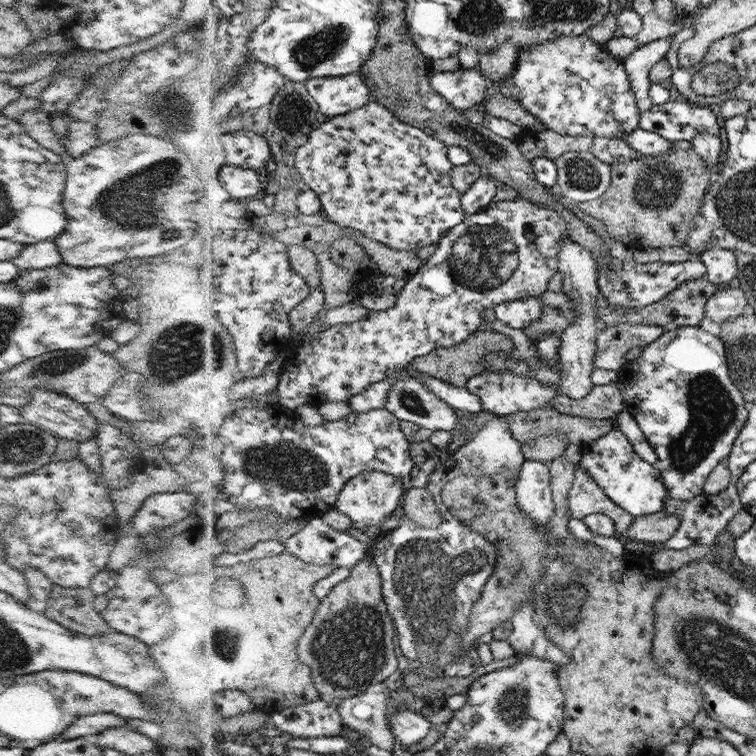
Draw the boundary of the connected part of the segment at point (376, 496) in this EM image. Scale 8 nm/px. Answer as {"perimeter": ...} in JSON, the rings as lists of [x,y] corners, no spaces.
{"perimeter":[[[371,470],[364,472],[353,478],[343,490],[340,500],[336,503],[335,508],[347,514],[350,521],[359,526],[376,526],[392,516],[398,510],[398,506],[404,500],[404,494],[408,491],[404,478],[395,474],[388,474],[381,470]]]}

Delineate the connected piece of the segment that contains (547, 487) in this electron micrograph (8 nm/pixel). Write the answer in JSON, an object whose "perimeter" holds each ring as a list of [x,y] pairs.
{"perimeter":[[[532,459],[524,461],[515,490],[519,507],[533,518],[537,527],[546,525],[555,511],[549,465]]]}

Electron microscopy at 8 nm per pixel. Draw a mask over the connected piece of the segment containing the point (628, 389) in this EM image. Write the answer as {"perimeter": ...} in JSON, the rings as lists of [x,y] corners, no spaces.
{"perimeter":[[[699,326],[671,327],[643,347],[637,359],[626,362],[617,371],[617,386],[625,411],[636,419],[652,450],[656,452],[656,466],[663,475],[669,498],[692,500],[702,494],[712,470],[730,456],[736,437],[747,424],[750,405],[731,378],[727,353],[723,339],[716,338]]]}

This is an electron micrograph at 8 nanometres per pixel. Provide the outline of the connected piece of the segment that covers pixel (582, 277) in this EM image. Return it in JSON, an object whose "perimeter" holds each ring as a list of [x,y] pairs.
{"perimeter":[[[569,238],[561,241],[563,247],[559,252],[558,267],[563,275],[562,292],[571,298],[574,304],[576,318],[562,331],[562,345],[559,348],[560,381],[558,392],[569,396],[572,400],[582,400],[592,390],[594,384],[590,381],[590,374],[595,369],[595,348],[598,344],[596,322],[600,314],[597,312],[598,299],[598,263],[590,254],[587,247]]]}

